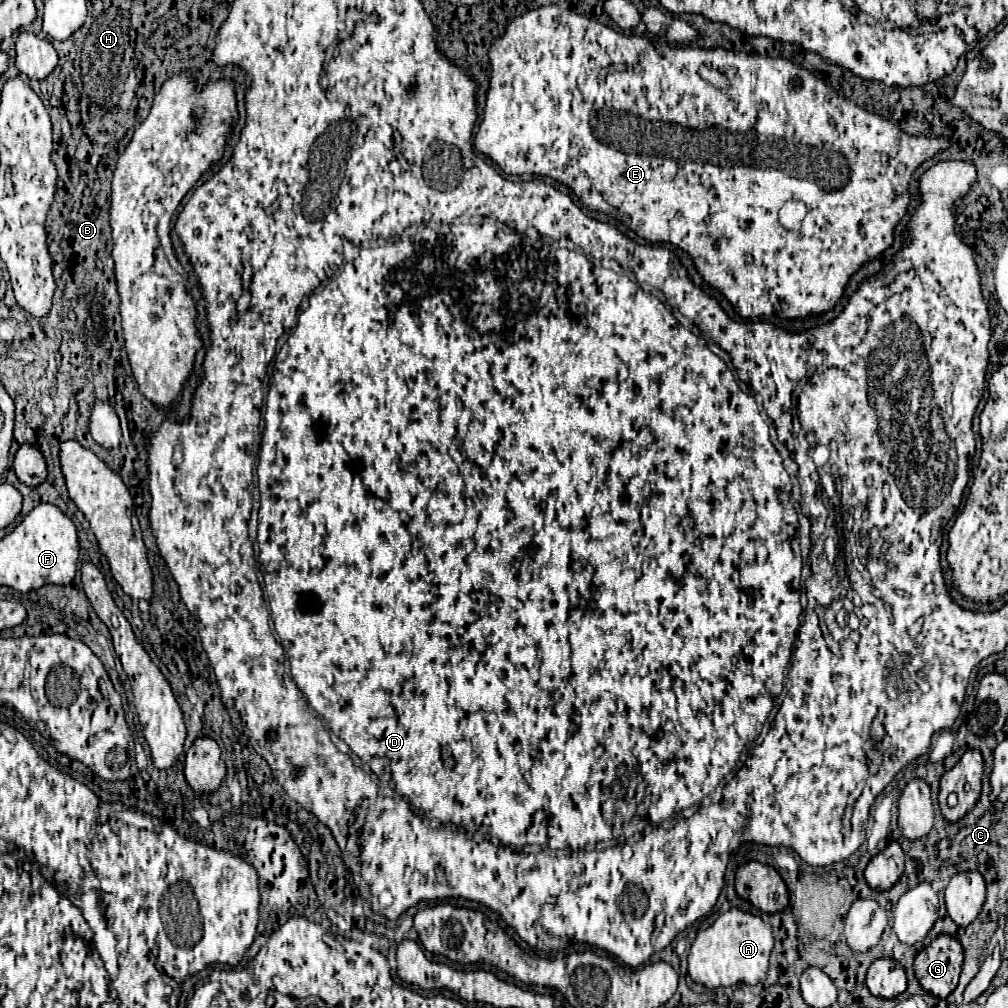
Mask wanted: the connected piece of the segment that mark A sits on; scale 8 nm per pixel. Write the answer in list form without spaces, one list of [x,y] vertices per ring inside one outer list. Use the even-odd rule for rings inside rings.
[[[731,909],[705,931],[699,931],[689,949],[689,977],[707,987],[731,987],[737,983],[755,985],[765,979],[769,967],[769,953],[773,949],[771,927],[751,913]]]

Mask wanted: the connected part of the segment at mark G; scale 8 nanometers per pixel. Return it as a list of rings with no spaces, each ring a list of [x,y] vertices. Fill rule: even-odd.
[[[939,935],[915,957],[915,977],[927,993],[945,999],[957,987],[961,965],[961,943],[951,935]]]

